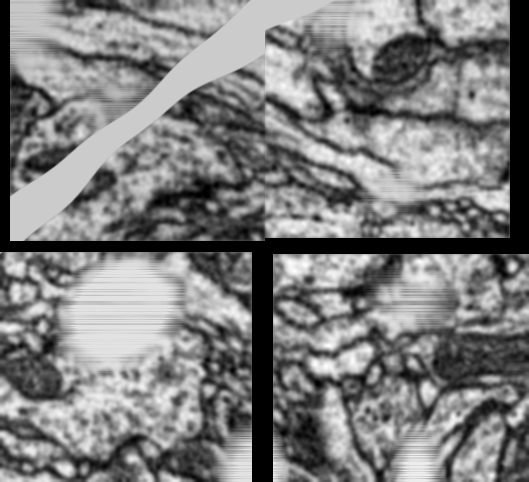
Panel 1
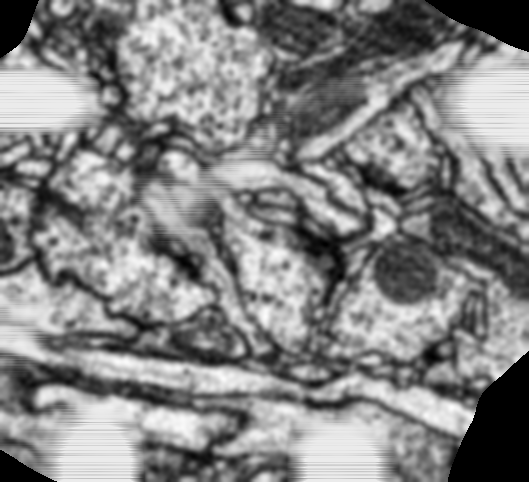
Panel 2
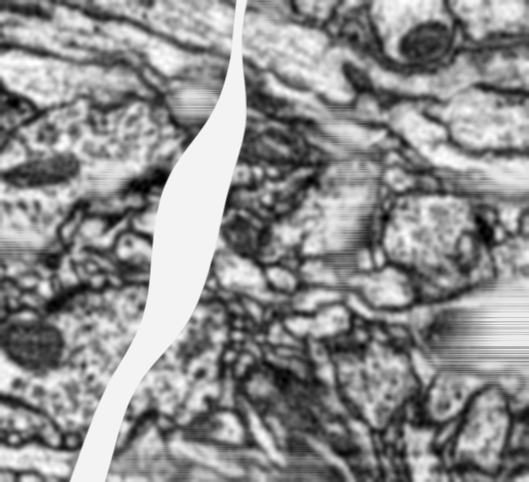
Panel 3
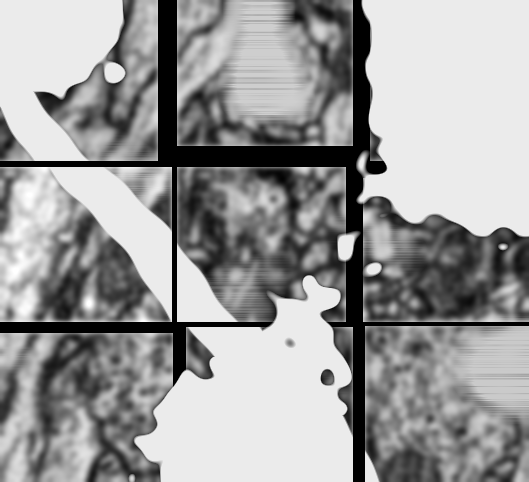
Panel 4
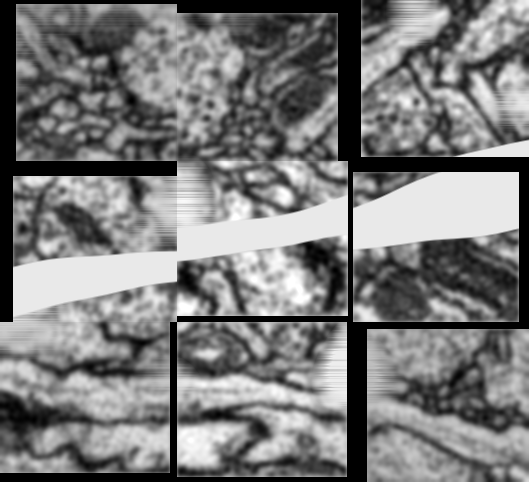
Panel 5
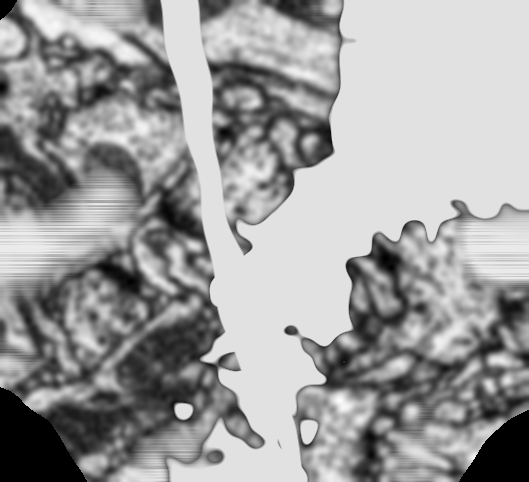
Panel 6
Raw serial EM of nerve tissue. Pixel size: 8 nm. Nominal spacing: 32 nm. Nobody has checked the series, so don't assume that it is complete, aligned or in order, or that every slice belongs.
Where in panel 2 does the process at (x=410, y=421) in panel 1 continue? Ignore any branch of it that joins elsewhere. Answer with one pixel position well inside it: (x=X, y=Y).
(x=396, y=152)

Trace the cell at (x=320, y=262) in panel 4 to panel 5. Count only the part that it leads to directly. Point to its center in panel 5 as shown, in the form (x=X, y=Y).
(x=256, y=176)

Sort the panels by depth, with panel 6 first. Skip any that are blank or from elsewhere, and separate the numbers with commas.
6, 2, 5, 1, 3, 4

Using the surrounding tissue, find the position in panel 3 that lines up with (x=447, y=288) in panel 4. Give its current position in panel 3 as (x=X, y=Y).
(x=265, y=387)

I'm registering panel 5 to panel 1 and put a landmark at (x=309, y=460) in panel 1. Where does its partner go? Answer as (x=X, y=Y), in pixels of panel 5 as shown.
(x=307, y=80)

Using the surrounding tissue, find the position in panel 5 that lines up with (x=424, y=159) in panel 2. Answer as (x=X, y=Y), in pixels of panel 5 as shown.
(x=422, y=118)

